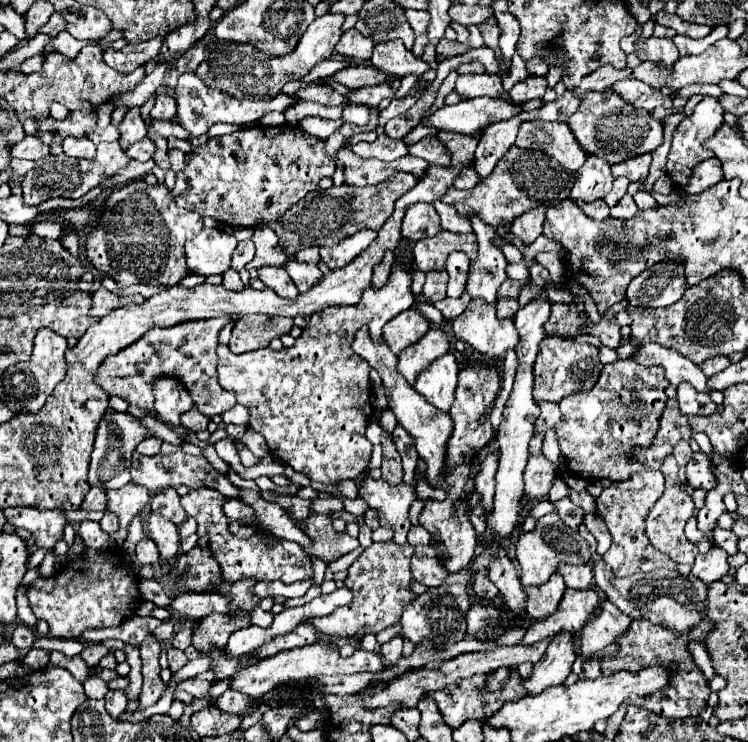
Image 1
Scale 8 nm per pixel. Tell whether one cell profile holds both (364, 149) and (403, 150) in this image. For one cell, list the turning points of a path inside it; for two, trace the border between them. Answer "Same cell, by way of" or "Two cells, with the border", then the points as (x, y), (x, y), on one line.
Same cell, by way of (396, 152)

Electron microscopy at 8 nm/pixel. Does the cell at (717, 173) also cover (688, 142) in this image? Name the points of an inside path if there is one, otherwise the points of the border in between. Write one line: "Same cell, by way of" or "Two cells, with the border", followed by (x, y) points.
Two cells, with the border (684, 190), (685, 186), (689, 185), (691, 174), (693, 173), (693, 170), (697, 167), (697, 164), (700, 164), (705, 160), (715, 157)

